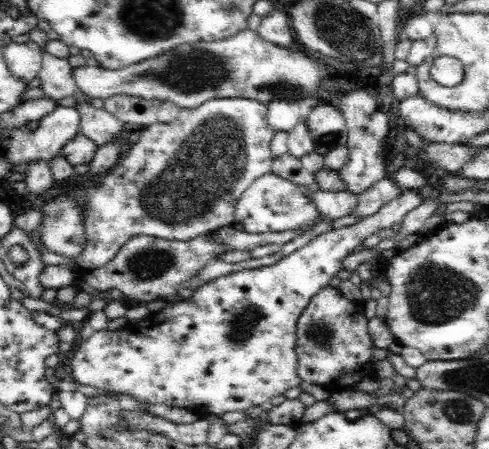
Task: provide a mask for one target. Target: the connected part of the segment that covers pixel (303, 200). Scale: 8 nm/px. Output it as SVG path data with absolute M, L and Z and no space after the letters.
M272 172L257 178L243 193L236 203L232 226L248 234L264 234L266 232L299 232L297 236L310 232L322 217L318 206L312 201L315 185L296 184Z

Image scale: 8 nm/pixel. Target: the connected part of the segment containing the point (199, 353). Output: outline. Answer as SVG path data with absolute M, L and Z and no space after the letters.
M405 190L392 199L388 204L381 206L374 214L366 215L355 224L349 226L334 227L330 231L320 233L312 238L304 246L300 246L297 250L291 254L281 258L276 264L272 266L262 266L261 268L254 268L250 270L237 271L236 274L228 274L228 276L222 276L217 280L208 282L205 286L198 289L194 296L188 299L186 302L178 302L173 306L166 306L164 309L151 313L150 316L144 320L138 322L131 322L121 330L114 330L113 332L104 330L98 330L94 332L90 338L81 340L80 344L76 345L76 352L73 353L70 360L70 372L76 384L84 384L84 386L92 386L92 388L100 388L100 390L116 391L128 395L132 395L140 400L145 400L150 405L167 405L170 407L176 407L180 409L189 409L193 412L198 419L205 419L207 415L215 414L222 415L226 412L240 412L248 414L253 407L258 407L266 402L271 402L272 398L276 396L282 396L285 392L288 392L290 388L296 388L302 384L302 379L298 374L298 368L300 363L298 362L298 354L296 353L297 342L297 326L299 317L304 313L304 310L309 306L310 300L316 297L316 294L322 289L326 289L330 286L330 282L334 278L338 277L340 271L344 269L342 260L346 256L354 253L356 248L360 248L365 238L368 236L374 236L378 234L380 230L386 230L386 228L392 228L394 224L401 224L404 215L410 210L415 209L416 206L422 204L422 198L424 191L419 190Z

